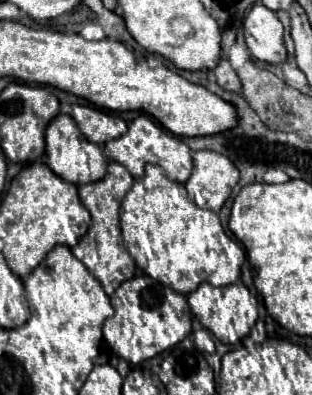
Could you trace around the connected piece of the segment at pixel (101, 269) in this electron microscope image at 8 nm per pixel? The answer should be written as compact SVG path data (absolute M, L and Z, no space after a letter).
M110 162L106 168L106 176L102 180L78 186L80 200L92 214L92 224L90 224L86 236L82 236L82 240L72 248L72 252L100 280L106 294L112 294L122 282L130 280L136 274L136 264L122 244L120 220L118 220L120 202L126 196L126 192L132 188L132 182L134 182L134 178L122 164Z

